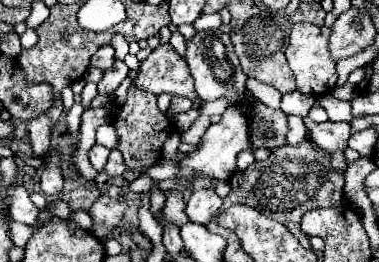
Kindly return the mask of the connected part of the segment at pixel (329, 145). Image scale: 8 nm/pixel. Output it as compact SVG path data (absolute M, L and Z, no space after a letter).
M306 117L304 127L316 145L320 145L322 149L334 155L334 167L340 171L346 171L344 149L348 147L348 139L350 139L350 123L346 121L314 123L310 117Z

